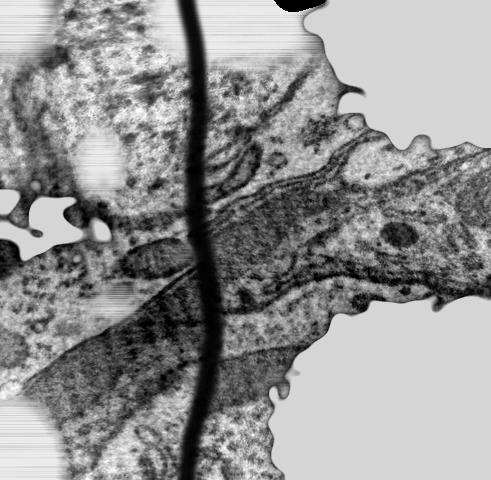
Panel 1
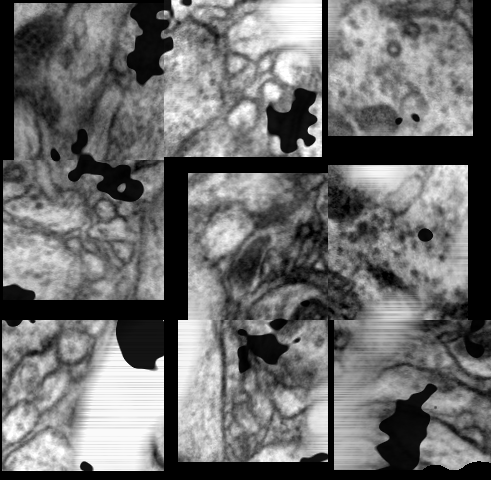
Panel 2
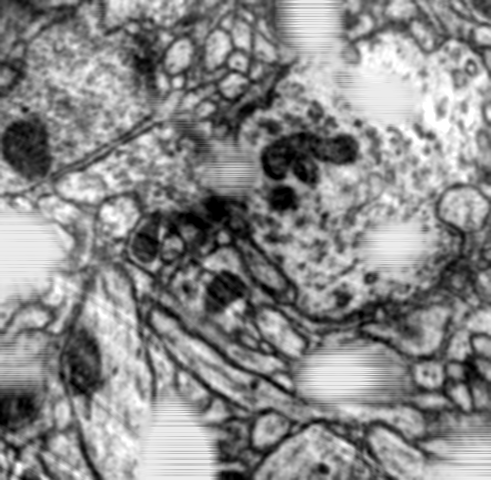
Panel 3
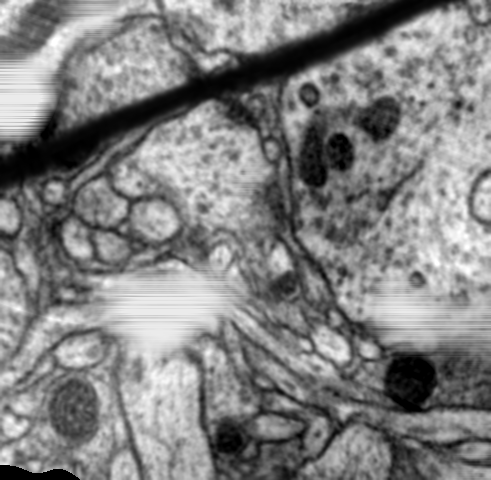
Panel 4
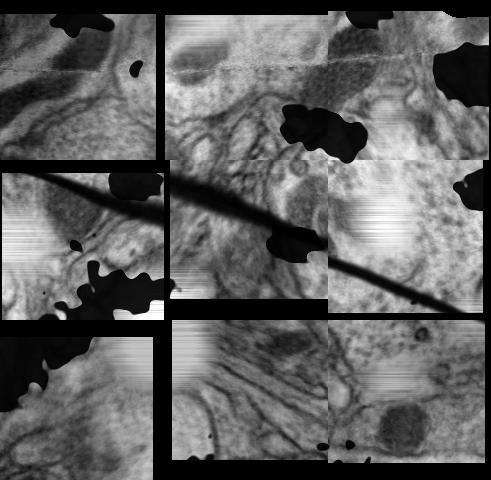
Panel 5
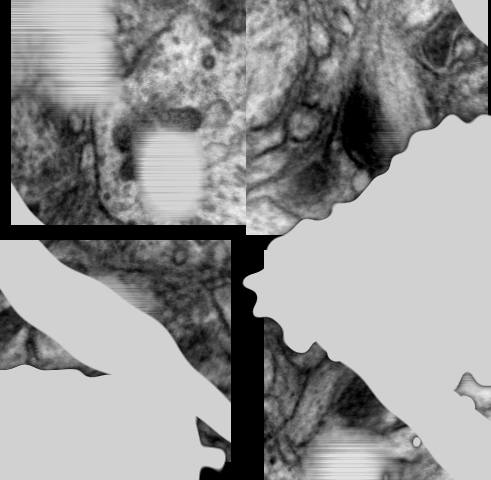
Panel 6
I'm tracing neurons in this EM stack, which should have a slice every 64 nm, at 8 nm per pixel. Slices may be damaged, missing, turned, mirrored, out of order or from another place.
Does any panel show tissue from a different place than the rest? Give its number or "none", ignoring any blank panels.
1

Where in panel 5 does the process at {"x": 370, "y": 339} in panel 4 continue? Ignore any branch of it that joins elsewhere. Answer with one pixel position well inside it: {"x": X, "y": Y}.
{"x": 366, "y": 399}

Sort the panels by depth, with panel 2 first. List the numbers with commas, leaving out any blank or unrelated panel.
2, 6, 3, 5, 4

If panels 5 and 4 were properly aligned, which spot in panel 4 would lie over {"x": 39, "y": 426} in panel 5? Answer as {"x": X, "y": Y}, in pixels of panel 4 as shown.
{"x": 75, "y": 330}

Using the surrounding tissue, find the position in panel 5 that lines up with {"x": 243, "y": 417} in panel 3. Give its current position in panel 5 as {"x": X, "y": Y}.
{"x": 295, "y": 453}

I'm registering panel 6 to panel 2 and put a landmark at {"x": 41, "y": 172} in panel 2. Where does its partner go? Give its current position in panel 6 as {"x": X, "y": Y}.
{"x": 277, "y": 422}

